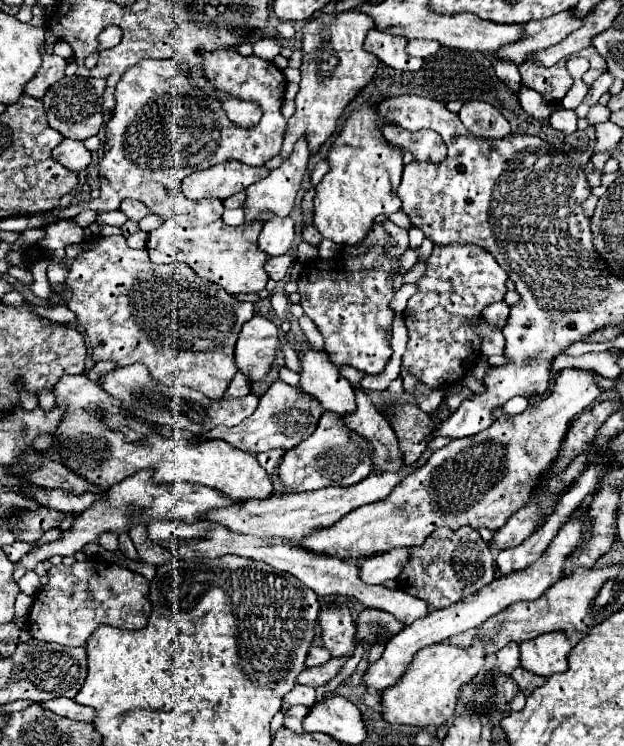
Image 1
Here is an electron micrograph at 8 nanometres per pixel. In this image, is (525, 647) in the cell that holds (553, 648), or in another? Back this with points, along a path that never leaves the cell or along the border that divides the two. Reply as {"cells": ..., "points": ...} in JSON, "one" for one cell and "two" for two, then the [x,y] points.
{"cells":"one","points":[[536,662]]}

